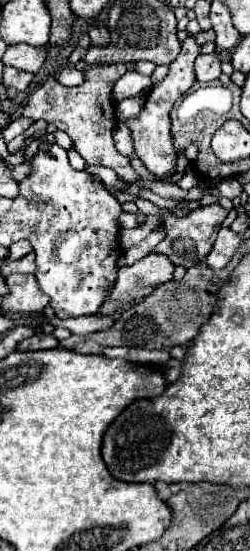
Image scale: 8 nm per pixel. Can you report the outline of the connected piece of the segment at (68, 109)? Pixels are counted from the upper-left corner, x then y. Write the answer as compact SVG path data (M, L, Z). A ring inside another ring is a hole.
M123 63L114 66L88 66L84 70L86 80L80 86L64 88L55 78L50 77L38 90L34 90L24 108L22 116L32 120L44 120L46 124L54 124L58 130L64 130L72 138L74 150L88 162L88 164L102 164L110 166L120 178L138 180L136 170L132 168L130 160L122 156L114 146L114 128L116 128L116 108L112 102L112 86L114 82L124 76L126 66Z

